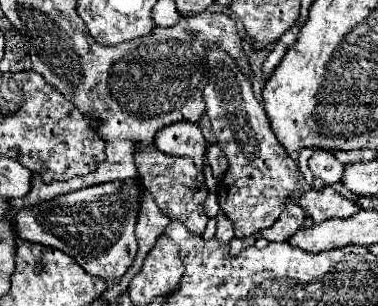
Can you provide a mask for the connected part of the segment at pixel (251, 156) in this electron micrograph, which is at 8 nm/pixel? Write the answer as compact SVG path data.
M217 45L207 47L207 77L209 83L203 89L207 115L211 129L217 135L217 143L223 149L229 167L219 179L219 205L221 211L233 221L235 237L249 237L261 229L271 227L287 199L301 189L299 167L279 145L271 133L265 109L251 91L249 79L241 73L235 59Z

